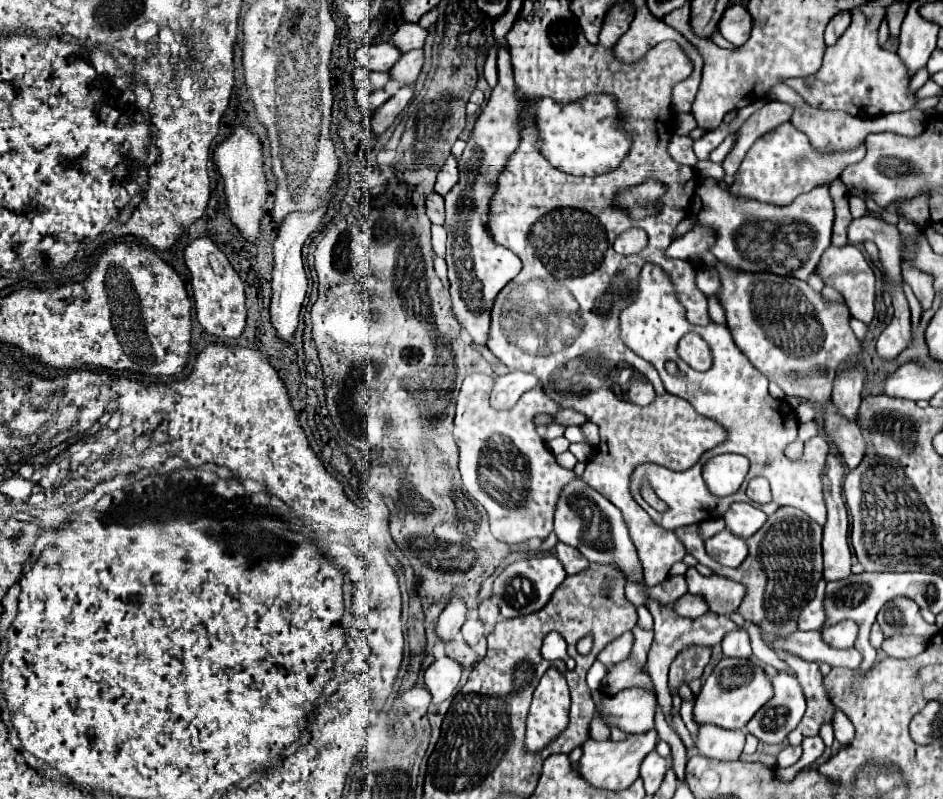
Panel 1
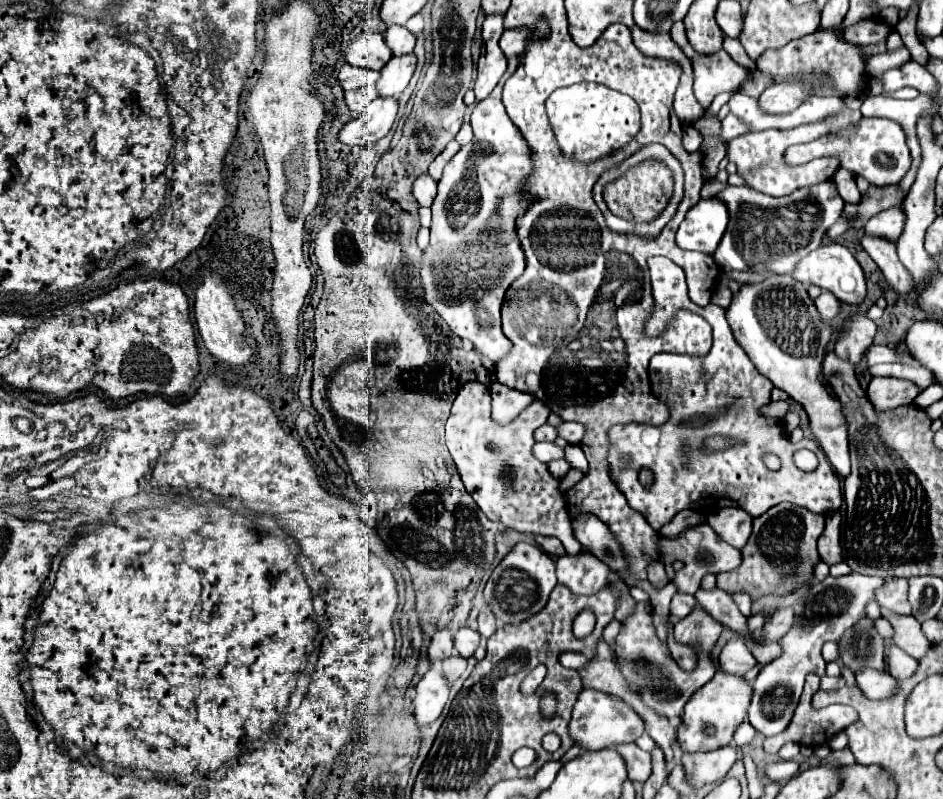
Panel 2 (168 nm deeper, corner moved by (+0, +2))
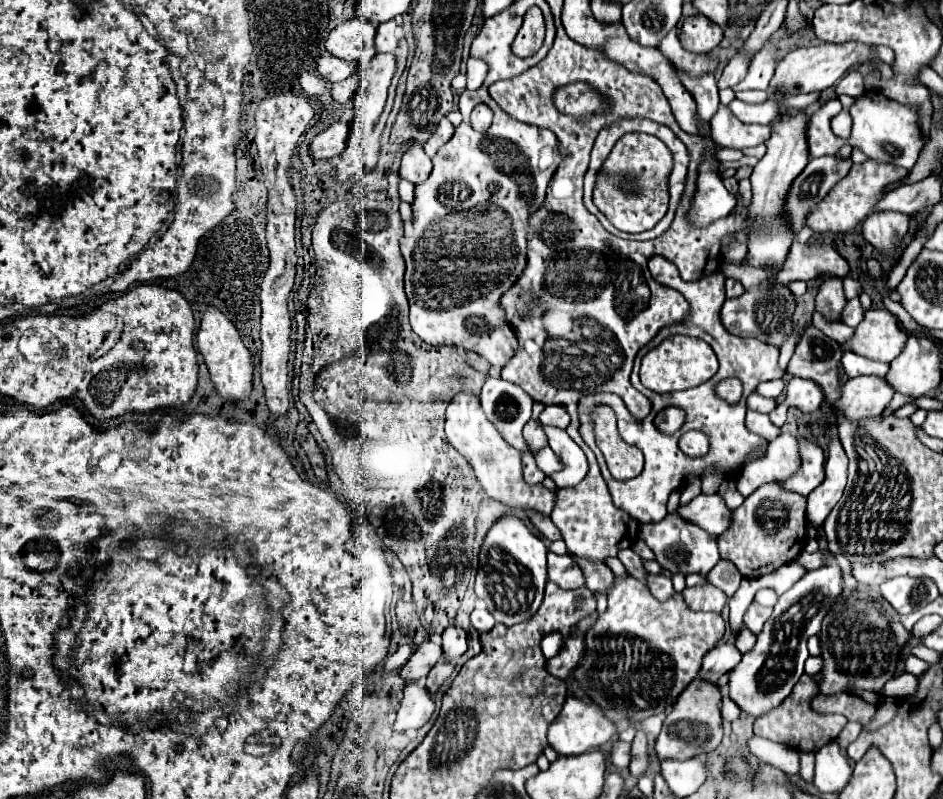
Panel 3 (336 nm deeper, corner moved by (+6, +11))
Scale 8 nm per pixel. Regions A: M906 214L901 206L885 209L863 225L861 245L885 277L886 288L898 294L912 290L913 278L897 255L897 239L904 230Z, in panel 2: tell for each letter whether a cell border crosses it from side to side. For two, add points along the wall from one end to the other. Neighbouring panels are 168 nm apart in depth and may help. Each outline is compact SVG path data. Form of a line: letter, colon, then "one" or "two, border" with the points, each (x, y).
A: two, border (864, 234), (887, 238), (894, 244)

